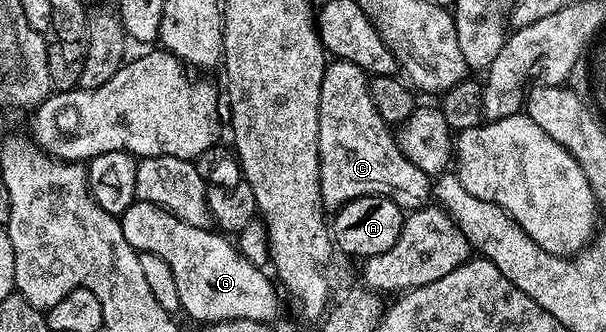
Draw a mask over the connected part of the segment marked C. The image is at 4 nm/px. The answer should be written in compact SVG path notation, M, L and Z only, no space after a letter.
M333 59L325 67L318 94L318 158L320 159L320 201L325 209L341 208L346 202L363 196L385 196L405 210L422 208L429 203L434 186L430 176L416 168L400 149L393 129L378 114L370 94L369 73L349 60Z

